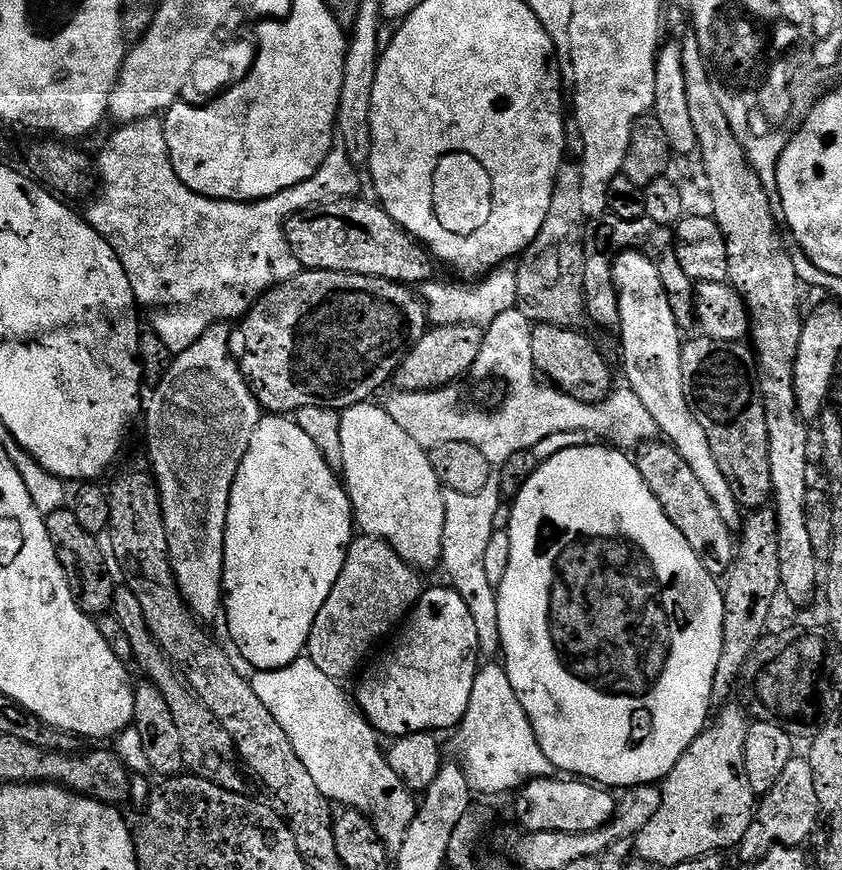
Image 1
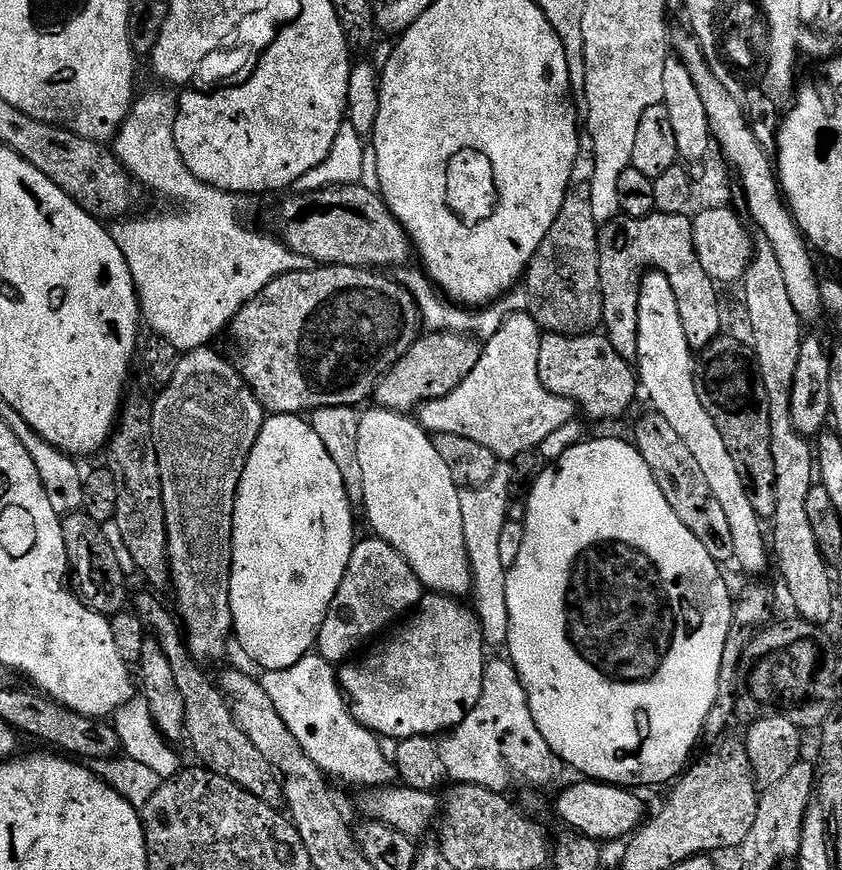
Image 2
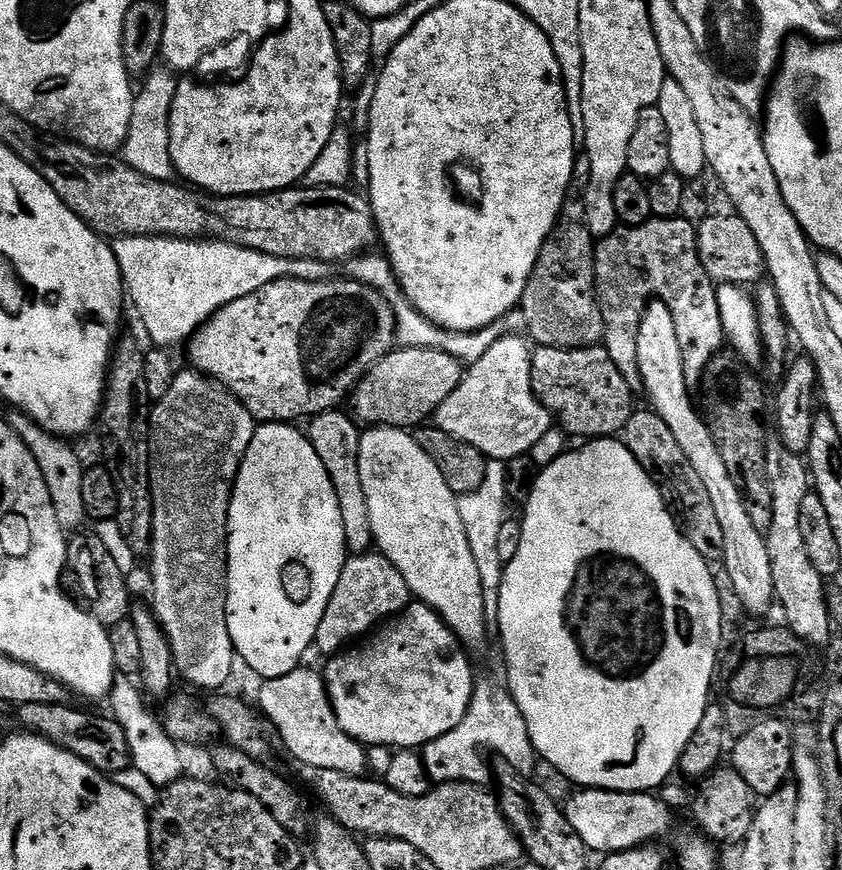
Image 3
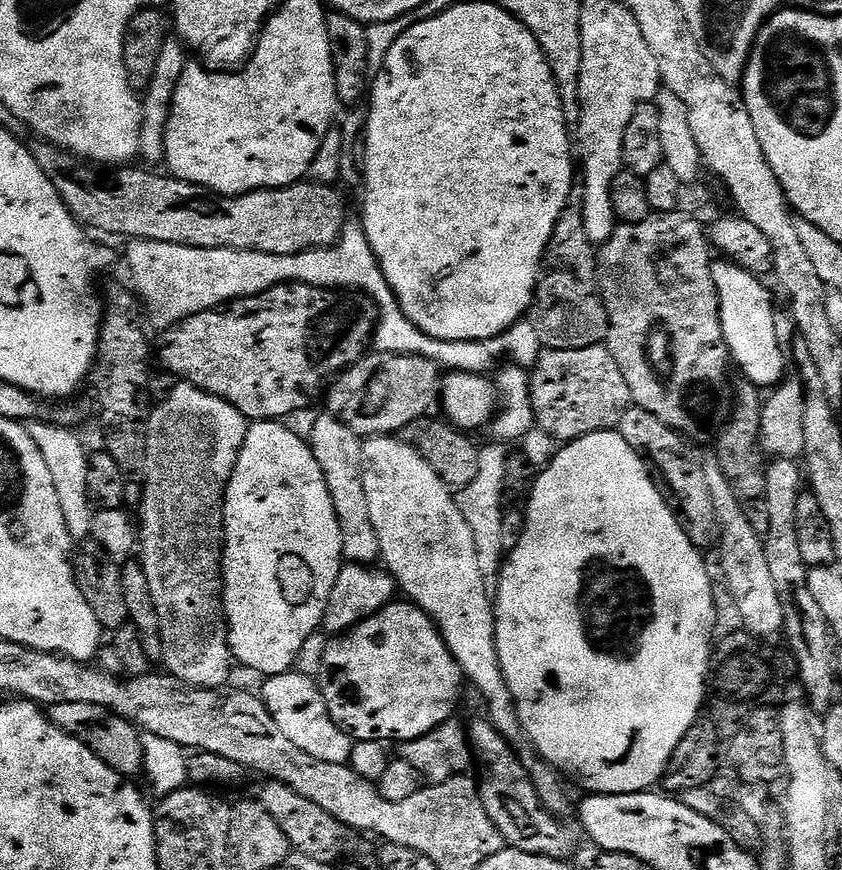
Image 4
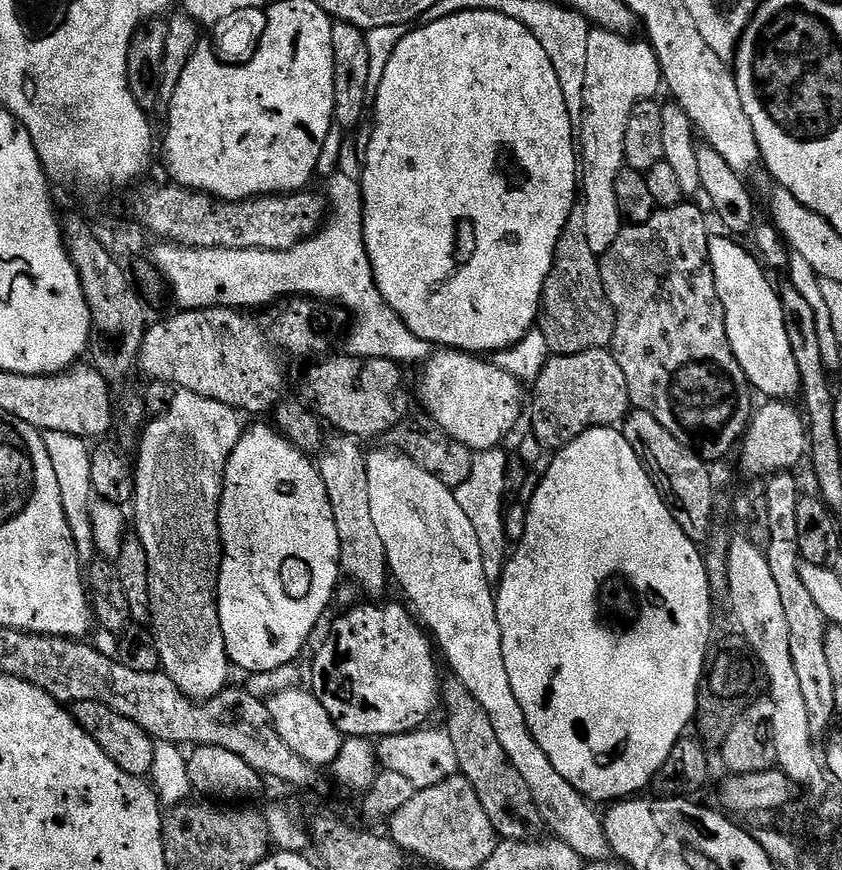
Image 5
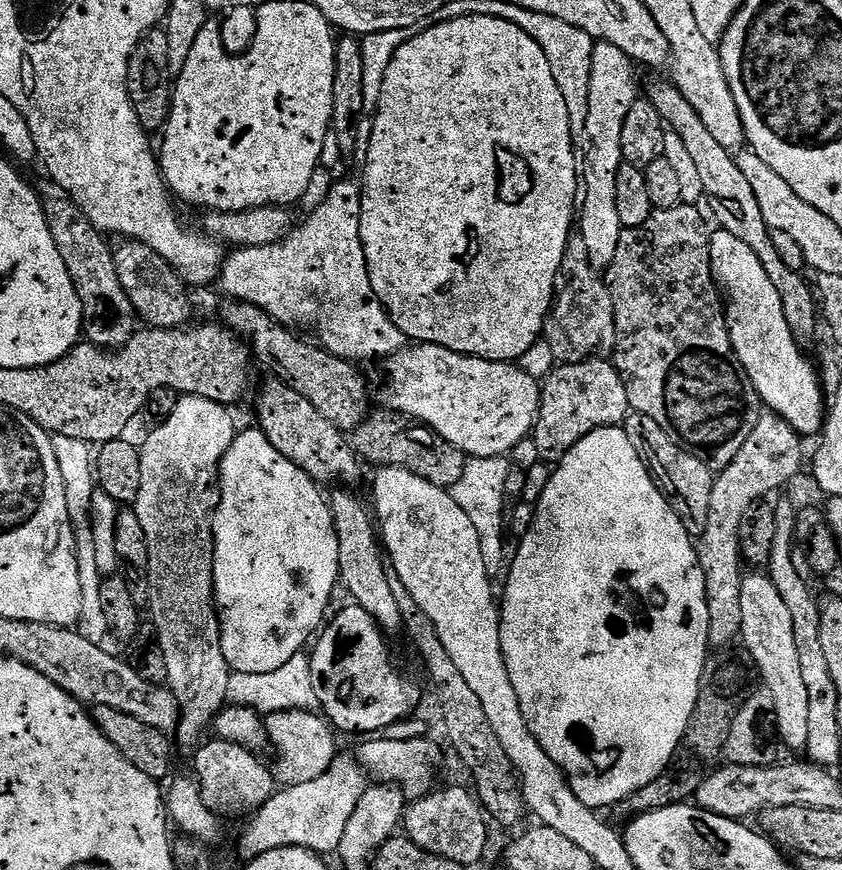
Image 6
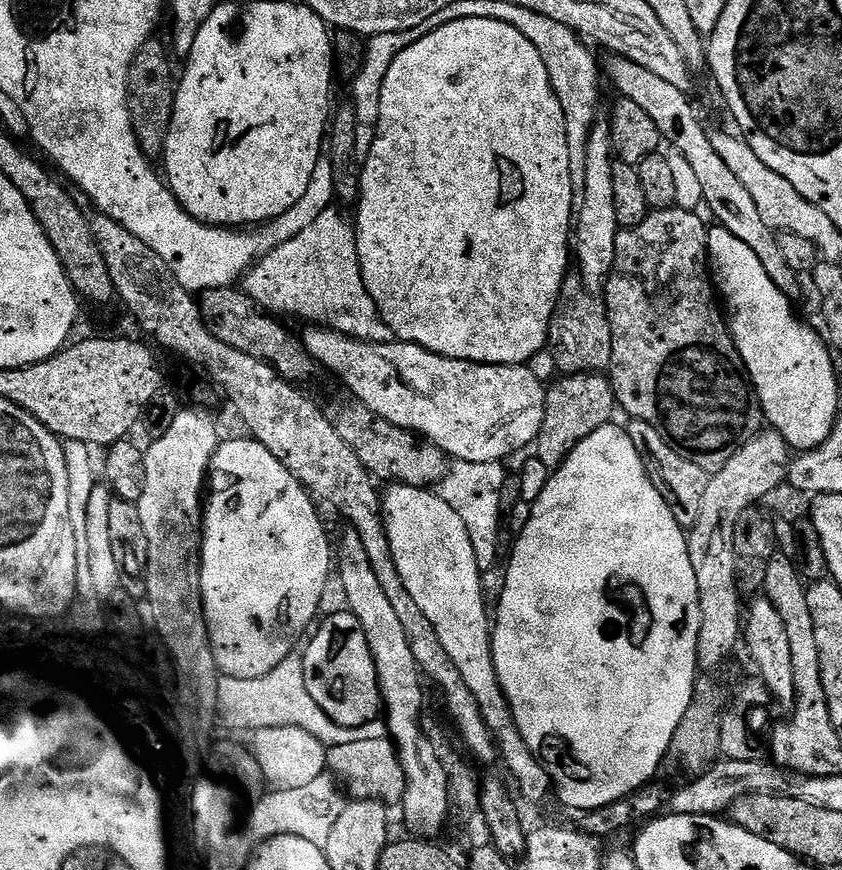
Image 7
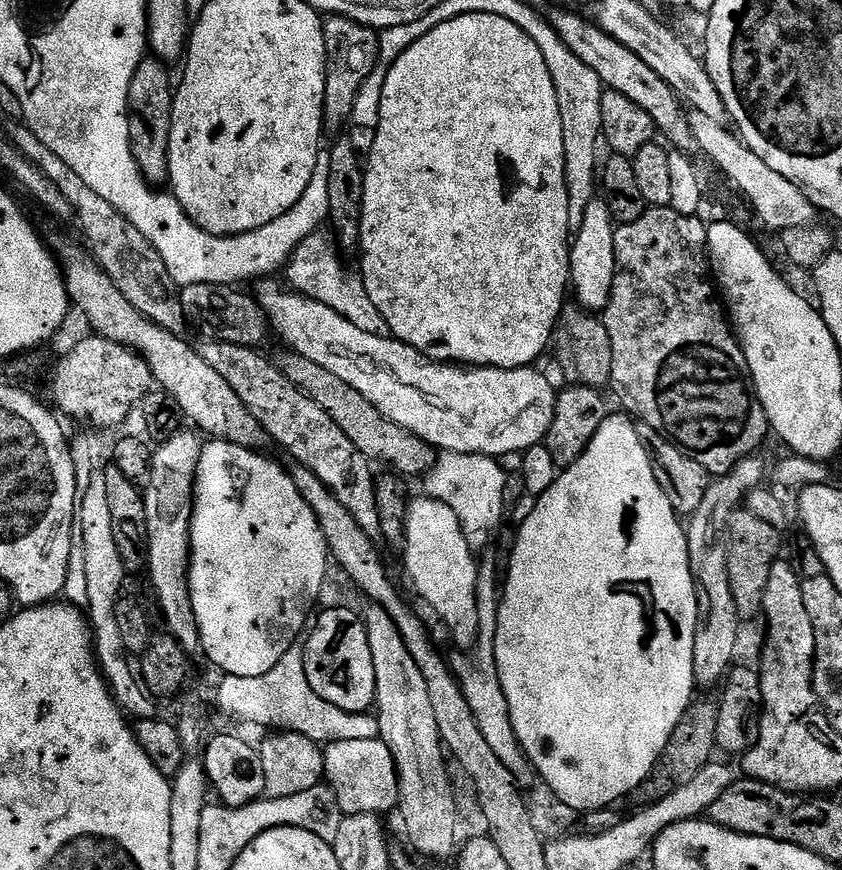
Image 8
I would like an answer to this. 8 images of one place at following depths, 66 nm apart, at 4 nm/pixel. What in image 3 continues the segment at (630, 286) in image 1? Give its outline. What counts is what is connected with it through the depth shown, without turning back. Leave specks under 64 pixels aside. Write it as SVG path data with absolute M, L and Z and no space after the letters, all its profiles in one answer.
M653 299L645 307L636 340L643 391L648 391L648 396L652 399L651 407L662 418L662 422L670 426L674 438L682 446L682 452L686 454L686 458L690 458L690 466L698 470L702 484L710 494L710 502L714 502L714 514L718 514L722 538L726 538L722 567L728 571L728 580L732 583L737 598L750 611L764 612L777 599L768 542L765 533L758 531L750 518L745 493L737 477L727 468L709 421L704 421L696 413L696 408L688 397L688 380L684 377L686 352L676 333L674 318L662 301Z

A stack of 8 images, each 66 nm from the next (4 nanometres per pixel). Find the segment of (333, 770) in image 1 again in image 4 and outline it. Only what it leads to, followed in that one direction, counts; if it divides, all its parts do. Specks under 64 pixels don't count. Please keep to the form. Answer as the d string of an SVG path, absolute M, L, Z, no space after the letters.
M299 670L284 672L280 676L269 676L263 681L264 705L270 710L274 722L278 722L278 730L298 746L298 750L306 750L310 758L318 758L322 762L348 764L352 754L354 741L330 718L330 710L320 693L320 685L315 679L303 676Z

